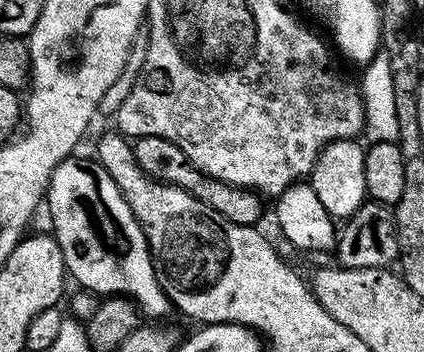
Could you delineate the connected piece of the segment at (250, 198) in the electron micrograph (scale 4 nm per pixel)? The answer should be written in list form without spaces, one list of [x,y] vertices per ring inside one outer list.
[[[142,136],[135,141],[134,151],[136,160],[140,164],[145,176],[152,177],[153,180],[160,180],[164,184],[173,184],[206,202],[218,214],[230,218],[230,222],[235,224],[257,223],[260,216],[261,197],[255,191],[247,188],[235,188],[233,184],[227,184],[221,180],[216,180],[213,176],[208,176],[202,170],[198,170],[190,162],[186,162],[184,150],[174,142],[170,142],[165,136]]]

